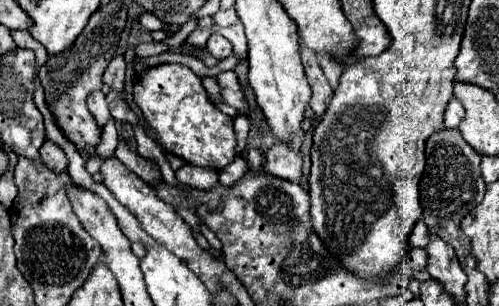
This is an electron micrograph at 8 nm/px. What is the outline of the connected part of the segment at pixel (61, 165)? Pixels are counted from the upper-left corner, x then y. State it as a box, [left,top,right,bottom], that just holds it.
[40,140,68,174]

